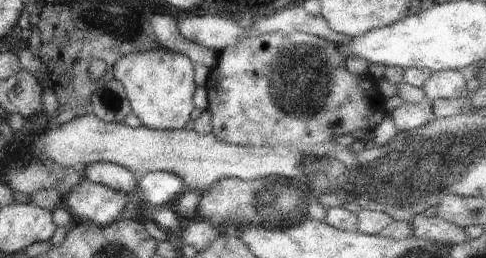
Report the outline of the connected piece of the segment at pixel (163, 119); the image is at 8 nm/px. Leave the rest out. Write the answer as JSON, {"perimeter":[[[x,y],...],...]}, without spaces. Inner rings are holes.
{"perimeter":[[[164,46],[146,52],[133,52],[120,57],[112,67],[113,77],[123,85],[132,112],[143,126],[153,129],[178,130],[191,119],[193,105],[193,63],[180,52]]]}

